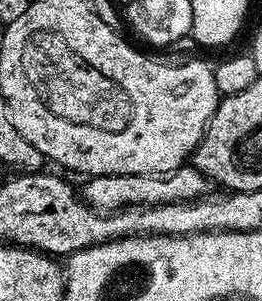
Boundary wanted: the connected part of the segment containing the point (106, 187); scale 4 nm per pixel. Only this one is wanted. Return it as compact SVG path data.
M187 164L167 174L96 174L85 179L86 187L81 187L80 197L93 210L100 214L114 214L117 210L129 210L136 206L163 206L173 202L197 202L199 198L207 197L208 188L212 183L192 164Z

